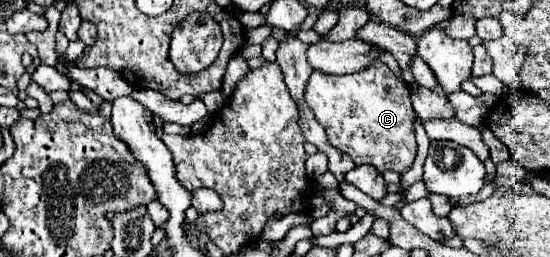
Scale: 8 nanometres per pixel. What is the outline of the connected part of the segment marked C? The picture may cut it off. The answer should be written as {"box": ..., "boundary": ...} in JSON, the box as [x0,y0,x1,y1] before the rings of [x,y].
{"box":[304,61,416,173],"boundary":[[[380,61],[370,63],[366,69],[358,73],[348,75],[324,75],[320,71],[314,71],[308,79],[304,99],[314,111],[316,119],[326,129],[328,141],[348,153],[356,165],[374,165],[380,173],[392,169],[392,171],[408,171],[416,157],[416,135],[414,135],[414,109],[410,103],[410,87],[394,77],[394,73]]]}

